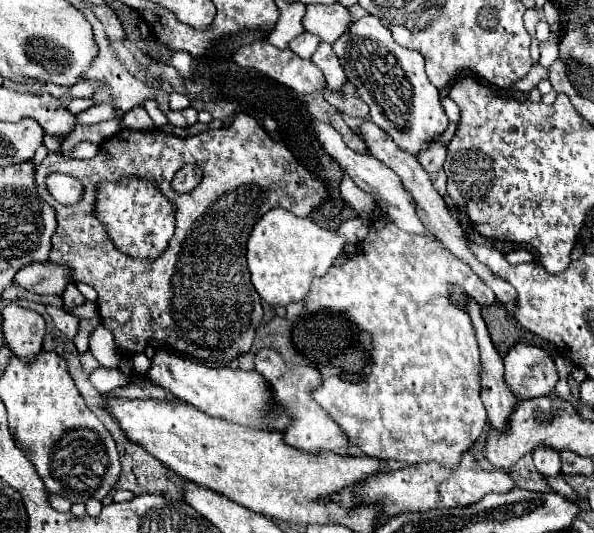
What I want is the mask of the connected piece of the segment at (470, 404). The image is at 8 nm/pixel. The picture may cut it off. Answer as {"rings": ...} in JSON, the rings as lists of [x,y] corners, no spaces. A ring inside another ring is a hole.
{"rings":[[[389,217],[371,225],[367,239],[357,245],[357,253],[345,265],[333,265],[325,277],[313,281],[311,291],[305,297],[305,313],[331,309],[373,337],[371,383],[369,377],[357,383],[329,377],[323,387],[315,391],[315,401],[331,413],[353,445],[361,447],[365,455],[395,459],[407,465],[437,461],[441,467],[453,469],[461,455],[483,433],[487,411],[481,401],[479,347],[473,327],[467,325],[469,315],[449,301],[451,289],[465,291],[479,303],[495,303],[493,291],[469,265],[441,247],[437,239],[431,235],[411,235],[401,231]]]}

